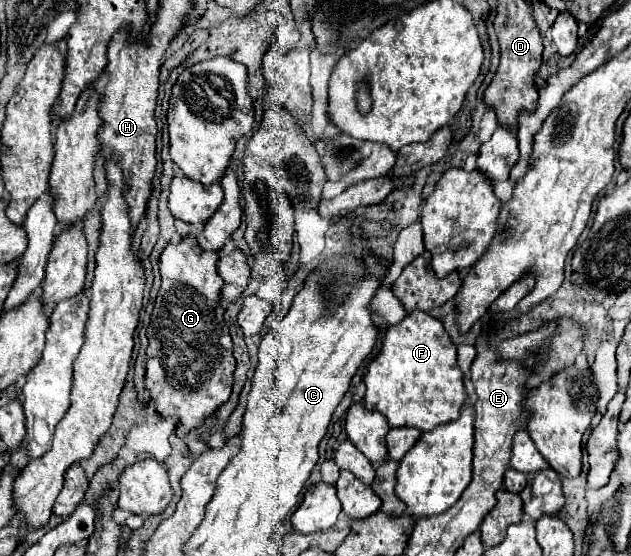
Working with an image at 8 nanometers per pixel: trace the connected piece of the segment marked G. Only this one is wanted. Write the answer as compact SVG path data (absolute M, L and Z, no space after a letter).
M228 166L224 172L220 186L224 190L224 202L214 212L212 218L206 220L202 232L198 234L198 244L204 248L198 248L196 236L190 234L182 238L178 244L168 244L160 256L160 274L162 274L162 286L158 290L156 306L152 312L152 322L148 326L148 340L150 346L146 350L146 388L150 390L152 400L156 402L156 410L162 416L176 416L178 422L186 430L198 428L210 414L216 412L220 404L224 404L230 398L232 384L234 384L234 356L232 356L232 340L228 326L224 322L224 308L220 304L220 292L222 292L222 278L218 276L216 262L220 258L220 248L224 246L224 240L240 226L242 218L242 206L240 206L240 186L238 186L238 174L234 166Z

